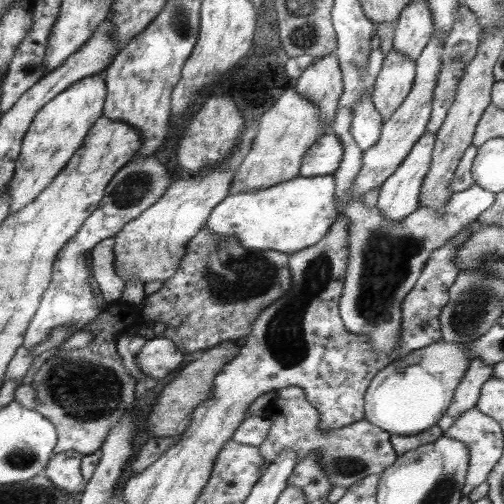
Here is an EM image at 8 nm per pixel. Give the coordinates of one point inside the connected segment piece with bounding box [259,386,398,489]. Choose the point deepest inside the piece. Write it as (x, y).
(348, 454)

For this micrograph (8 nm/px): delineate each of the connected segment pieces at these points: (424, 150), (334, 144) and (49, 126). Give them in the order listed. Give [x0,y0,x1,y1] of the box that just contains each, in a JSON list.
[[377,131,436,221],[299,132,343,177],[9,73,108,215]]

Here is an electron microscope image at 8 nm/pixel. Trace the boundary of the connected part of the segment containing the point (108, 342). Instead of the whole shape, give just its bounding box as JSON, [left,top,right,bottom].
[34,299,157,455]

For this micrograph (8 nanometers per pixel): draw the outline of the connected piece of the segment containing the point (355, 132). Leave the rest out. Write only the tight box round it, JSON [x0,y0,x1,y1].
[351,95,384,150]

